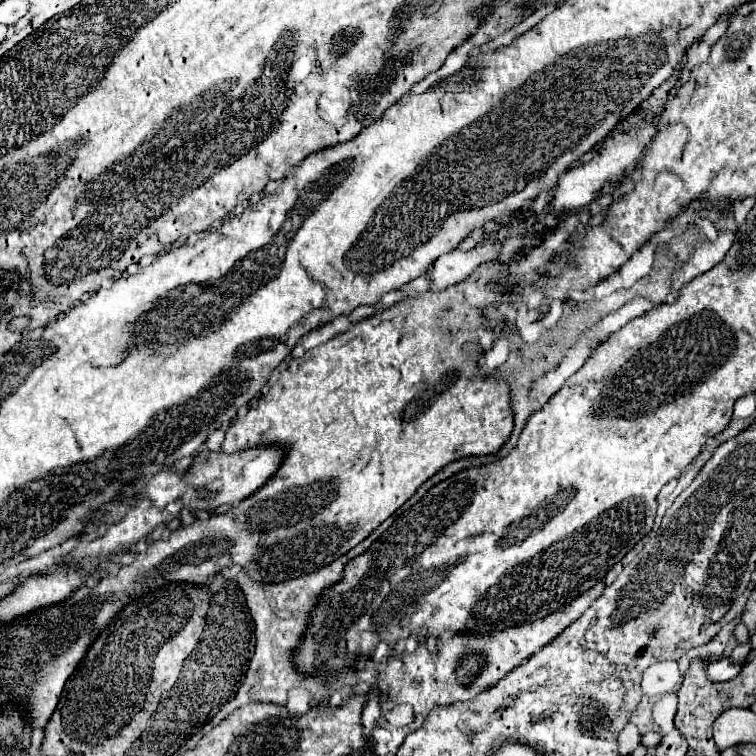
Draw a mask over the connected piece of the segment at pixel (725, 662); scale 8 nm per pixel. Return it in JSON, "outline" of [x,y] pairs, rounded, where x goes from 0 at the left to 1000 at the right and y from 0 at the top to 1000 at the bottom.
{"outline":[[[955,869],[955,872],[939,874],[934,888],[937,888],[937,898],[939,898],[939,901],[944,901],[944,903],[952,903],[952,901],[971,898],[971,896],[979,890],[979,882],[981,882],[981,880],[974,880],[974,877],[968,877],[963,869]]]}

